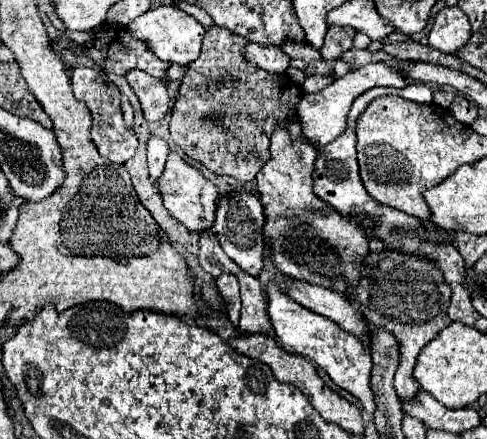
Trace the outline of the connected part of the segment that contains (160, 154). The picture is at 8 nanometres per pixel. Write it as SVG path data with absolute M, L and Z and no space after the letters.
M150 138L148 140L148 170L150 170L150 182L156 186L158 176L162 176L164 164L168 158L168 144L162 138Z

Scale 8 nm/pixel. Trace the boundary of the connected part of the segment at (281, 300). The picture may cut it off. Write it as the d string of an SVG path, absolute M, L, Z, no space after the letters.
M270 282L266 286L266 294L268 294L268 316L272 320L274 330L278 332L278 338L284 340L284 350L298 352L300 356L304 356L310 362L314 362L316 366L320 366L334 380L336 386L354 394L362 402L366 412L374 412L376 404L374 404L374 394L370 390L372 358L366 352L366 346L352 334L338 328L338 324L330 322L328 318L314 314L308 308L296 304L288 294L276 292L276 282Z

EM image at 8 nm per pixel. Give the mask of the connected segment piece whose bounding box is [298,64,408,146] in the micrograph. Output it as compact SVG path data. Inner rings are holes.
M368 64L368 66L362 66L358 70L350 70L346 76L334 80L322 92L304 94L300 104L298 104L298 116L302 118L302 134L304 134L304 138L314 142L316 146L324 146L324 144L332 142L336 136L340 136L346 130L346 114L348 114L354 98L358 98L368 88L376 88L376 86L402 88L404 84L408 84L408 80L400 72L388 68L386 64Z

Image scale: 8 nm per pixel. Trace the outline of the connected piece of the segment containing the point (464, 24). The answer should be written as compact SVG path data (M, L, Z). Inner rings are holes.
M444 8L434 20L434 28L428 34L432 48L444 54L456 54L470 40L470 22L460 8Z

